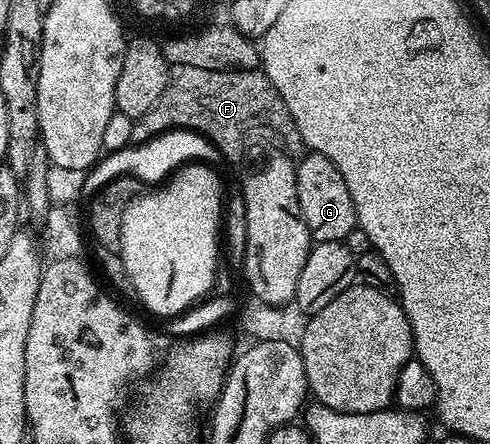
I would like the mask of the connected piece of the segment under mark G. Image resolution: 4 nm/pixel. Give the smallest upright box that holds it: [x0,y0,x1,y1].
[293,151,358,244]

